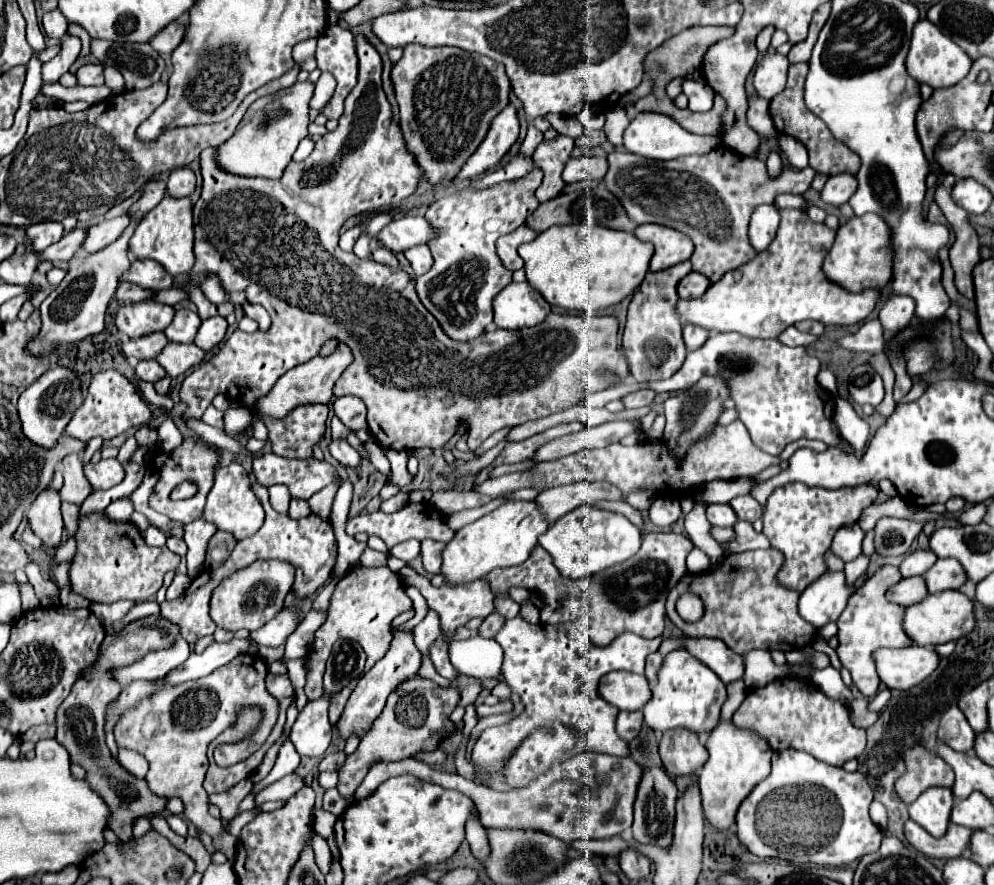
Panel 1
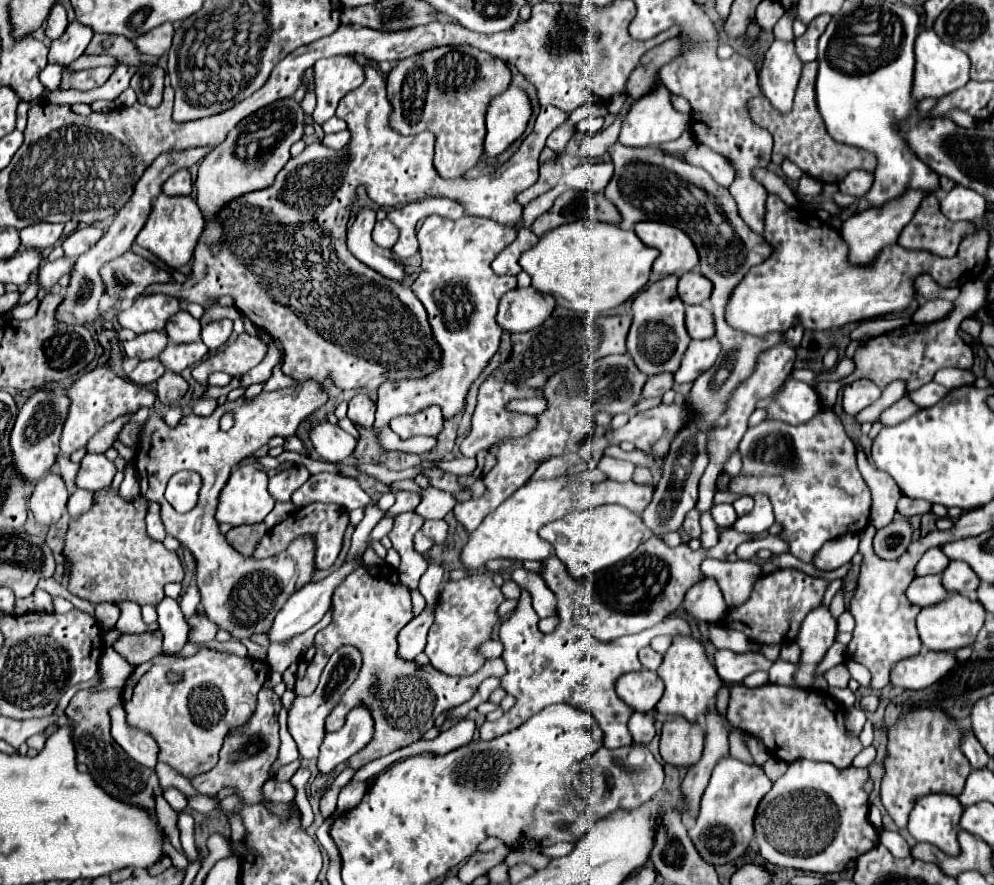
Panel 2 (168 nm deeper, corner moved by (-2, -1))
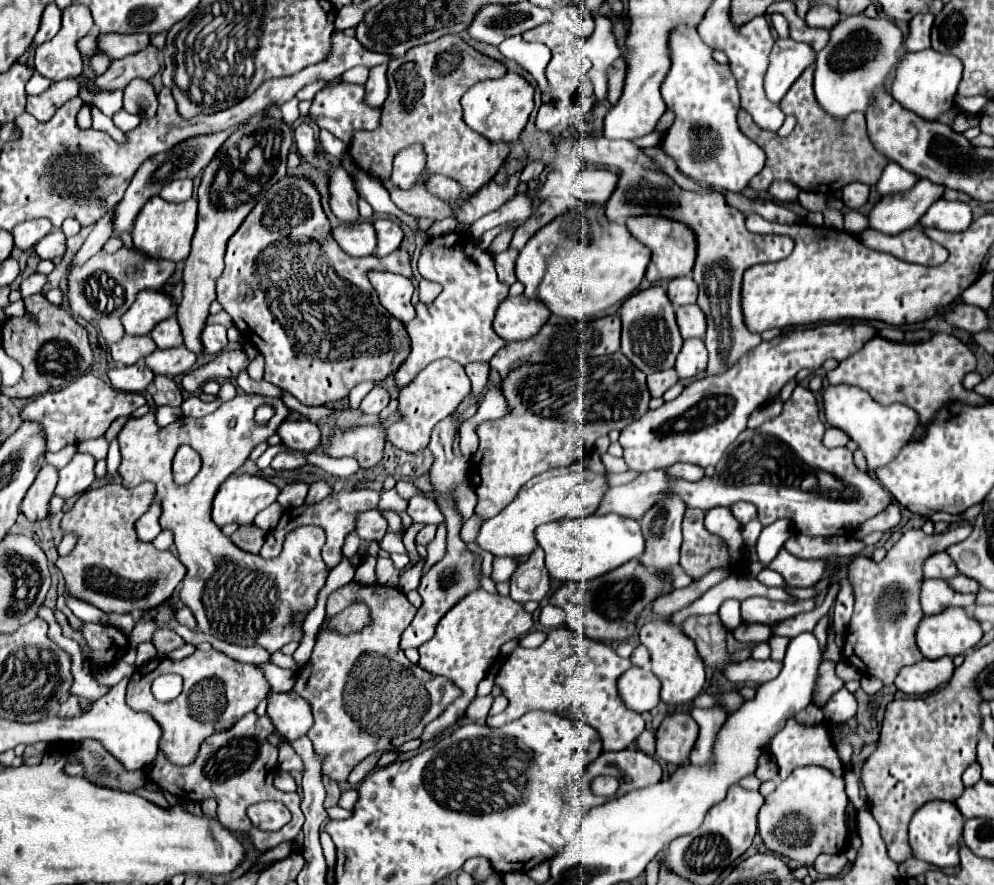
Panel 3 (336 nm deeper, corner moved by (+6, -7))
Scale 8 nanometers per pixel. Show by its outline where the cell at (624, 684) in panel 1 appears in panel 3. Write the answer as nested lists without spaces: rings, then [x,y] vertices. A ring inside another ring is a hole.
[[[631,667],[617,679],[619,697],[623,703],[637,713],[651,711],[659,703],[659,689],[661,683],[649,669]]]

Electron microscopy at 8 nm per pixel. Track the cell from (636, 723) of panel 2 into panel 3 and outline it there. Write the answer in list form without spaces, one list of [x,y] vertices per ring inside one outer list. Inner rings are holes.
[[[643,731],[639,737],[637,737],[637,745],[643,753],[647,755],[653,755],[655,753],[655,735],[649,733],[649,731]]]

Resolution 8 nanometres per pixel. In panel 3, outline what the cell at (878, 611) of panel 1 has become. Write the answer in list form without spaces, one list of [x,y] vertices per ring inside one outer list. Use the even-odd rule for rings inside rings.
[[[973,523],[951,525],[945,533],[925,535],[921,529],[909,529],[893,545],[881,563],[875,563],[867,555],[857,555],[847,565],[847,575],[855,591],[855,611],[849,623],[847,641],[841,651],[843,661],[855,665],[859,673],[871,675],[891,685],[897,671],[905,665],[913,665],[923,659],[919,647],[915,645],[915,629],[923,619],[921,605],[917,601],[921,585],[921,563],[937,553],[945,551],[949,545],[965,541],[973,533]]]

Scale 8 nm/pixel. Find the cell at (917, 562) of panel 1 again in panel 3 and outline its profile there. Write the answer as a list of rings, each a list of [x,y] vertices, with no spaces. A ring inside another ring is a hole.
[[[933,553],[923,563],[923,577],[935,577],[935,579],[951,579],[957,573],[957,567],[951,563],[947,553]]]

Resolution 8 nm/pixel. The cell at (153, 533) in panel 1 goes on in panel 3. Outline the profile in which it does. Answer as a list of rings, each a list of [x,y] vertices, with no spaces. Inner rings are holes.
[[[151,507],[139,521],[137,521],[137,535],[141,541],[153,541],[159,535],[159,507]]]

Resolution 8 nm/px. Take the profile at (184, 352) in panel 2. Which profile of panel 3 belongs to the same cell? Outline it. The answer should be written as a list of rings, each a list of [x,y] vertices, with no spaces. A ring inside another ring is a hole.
[[[175,347],[175,349],[157,349],[151,355],[145,357],[145,363],[153,373],[161,373],[167,377],[183,375],[193,369],[197,361],[197,355],[189,351],[187,347]]]

